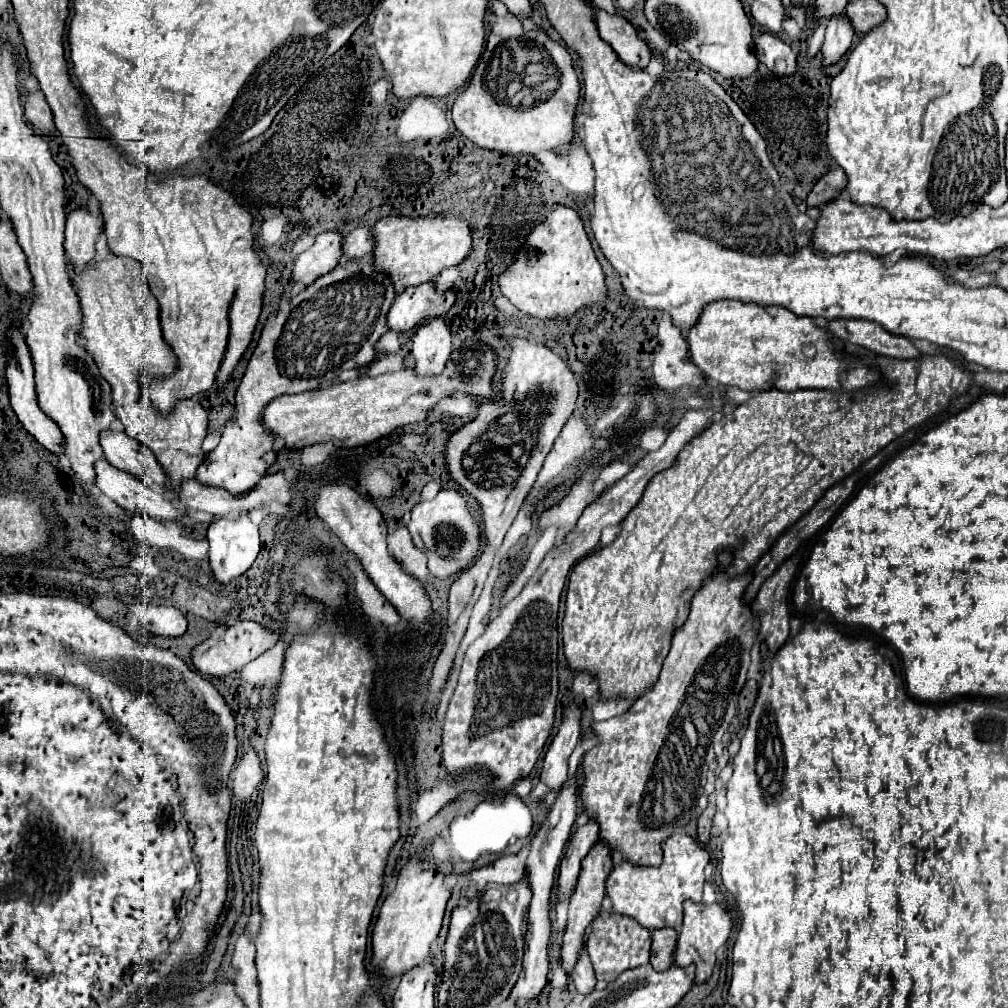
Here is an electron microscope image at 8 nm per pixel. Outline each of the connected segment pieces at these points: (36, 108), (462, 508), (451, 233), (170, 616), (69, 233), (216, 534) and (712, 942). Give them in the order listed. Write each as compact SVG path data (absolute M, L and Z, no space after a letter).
M22 92L22 102L24 102L24 114L30 124L34 124L36 130L42 134L50 134L54 124L52 124L52 110L44 98L44 94L38 92Z
M444 488L436 494L434 500L416 504L412 508L412 520L408 524L414 546L428 556L428 570L438 578L448 578L454 572L466 568L478 550L478 522L470 516L468 504L458 490Z
M386 216L372 226L374 270L390 278L396 294L410 286L430 282L442 268L456 266L470 252L470 226L464 218L402 218Z
M132 604L130 612L140 616L150 624L150 634L154 636L182 636L186 632L186 618L184 614L166 604Z
M80 208L68 214L64 252L78 273L82 266L94 258L94 240L102 230L102 216L92 214L88 208Z
M240 516L236 520L228 520L228 518L214 520L208 526L208 542L210 542L210 552L208 552L210 568L212 568L212 576L218 584L228 584L234 578L238 578L240 574L244 574L260 552L258 526L254 526L248 516Z
M688 900L684 904L684 924L682 924L678 944L676 944L676 950L672 956L674 966L686 968L686 966L694 964L696 966L694 984L702 984L712 974L712 968L716 962L716 950L726 944L726 940L730 936L730 928L732 928L732 920L722 904L716 902L716 904L706 906L706 904L696 904L696 902Z

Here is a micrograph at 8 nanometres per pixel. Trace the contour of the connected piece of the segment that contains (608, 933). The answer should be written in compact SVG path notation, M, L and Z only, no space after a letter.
M602 912L590 928L586 950L588 950L590 962L594 966L596 978L614 982L622 972L642 966L650 960L650 930L642 928L630 916L622 916L616 912Z

